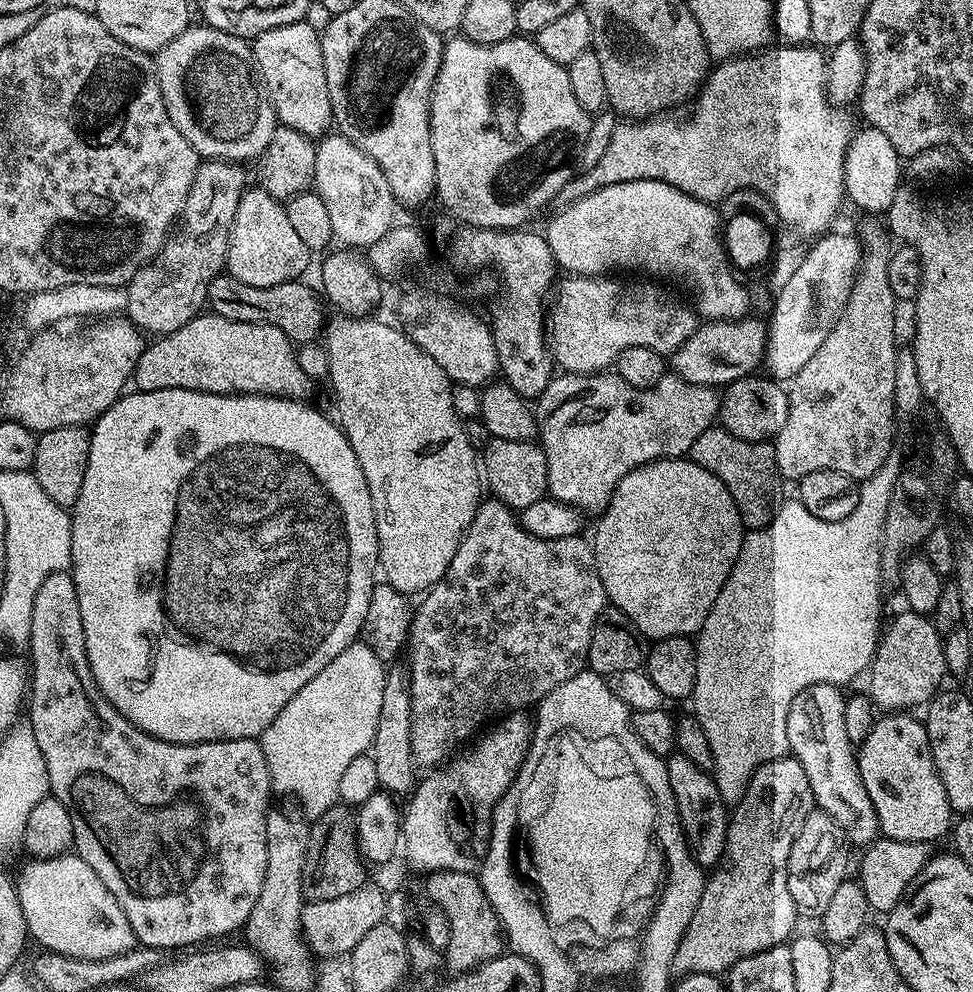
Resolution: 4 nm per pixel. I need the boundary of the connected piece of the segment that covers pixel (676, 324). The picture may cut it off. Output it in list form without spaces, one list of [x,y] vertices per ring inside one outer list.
[[[575,274],[567,279],[559,285],[556,305],[550,308],[550,351],[565,373],[595,374],[615,365],[616,356],[630,346],[646,346],[661,354],[671,354],[698,327],[697,313],[663,292],[656,285],[659,283],[623,284],[616,280],[620,278]]]

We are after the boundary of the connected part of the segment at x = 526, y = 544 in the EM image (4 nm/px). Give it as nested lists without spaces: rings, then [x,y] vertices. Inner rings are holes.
[[[495,498],[489,499],[489,501],[489,504],[488,501],[481,503],[480,509],[474,514],[470,526],[464,531],[462,542],[454,554],[454,562],[450,562],[446,574],[433,588],[429,588],[427,592],[423,593],[421,600],[424,601],[420,605],[418,603],[415,605],[412,614],[412,624],[409,626],[406,645],[406,657],[408,656],[406,671],[408,673],[408,693],[412,703],[410,746],[412,747],[412,758],[420,766],[424,766],[424,764],[439,766],[445,763],[465,743],[463,740],[479,724],[487,725],[507,713],[531,709],[551,688],[557,688],[561,680],[569,680],[574,678],[574,674],[585,671],[590,650],[590,634],[594,634],[594,622],[598,618],[598,614],[606,607],[602,578],[598,578],[592,545],[583,535],[570,538],[538,538],[520,525],[513,509],[501,504]]]

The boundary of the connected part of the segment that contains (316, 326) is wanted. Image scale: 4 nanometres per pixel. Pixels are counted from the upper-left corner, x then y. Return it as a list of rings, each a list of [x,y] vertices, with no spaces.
[[[221,274],[208,284],[206,304],[215,315],[222,318],[230,318],[234,322],[278,326],[278,330],[282,330],[282,334],[286,334],[293,345],[311,344],[319,341],[325,331],[326,304],[315,287],[312,289],[310,285],[304,283],[300,280],[291,280],[278,286],[246,286],[246,282],[238,282],[238,278]]]

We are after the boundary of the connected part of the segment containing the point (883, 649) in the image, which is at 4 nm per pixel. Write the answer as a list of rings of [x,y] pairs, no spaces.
[[[904,610],[901,616],[896,616],[892,620],[892,625],[887,625],[887,628],[883,631],[877,645],[876,654],[872,658],[870,665],[870,673],[872,672],[872,689],[870,689],[870,695],[873,702],[875,702],[877,709],[883,710],[888,714],[896,714],[901,710],[916,710],[916,708],[921,704],[921,706],[927,705],[931,701],[932,697],[936,695],[937,692],[941,691],[942,685],[940,684],[943,680],[946,680],[946,669],[944,667],[944,641],[942,639],[941,633],[936,631],[935,624],[932,623],[931,619],[926,616],[920,616],[916,612],[911,610]]]

